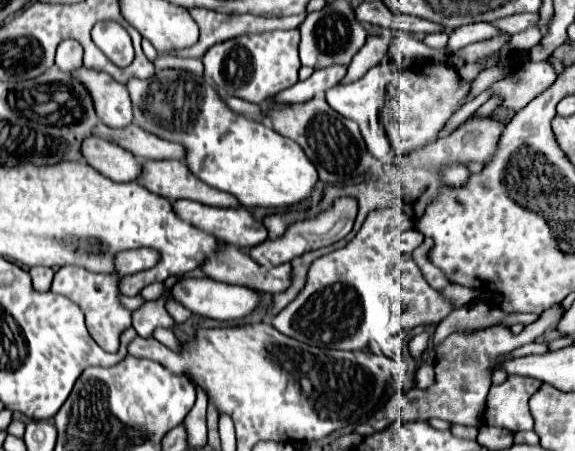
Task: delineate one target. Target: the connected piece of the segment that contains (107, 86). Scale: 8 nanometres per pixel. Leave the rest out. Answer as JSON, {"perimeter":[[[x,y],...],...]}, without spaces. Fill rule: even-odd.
{"perimeter":[[[80,66],[70,72],[74,78],[80,78],[84,86],[88,86],[88,94],[92,94],[92,104],[96,106],[98,118],[110,128],[124,128],[132,122],[132,104],[124,84],[110,78],[100,70],[88,70]]]}

